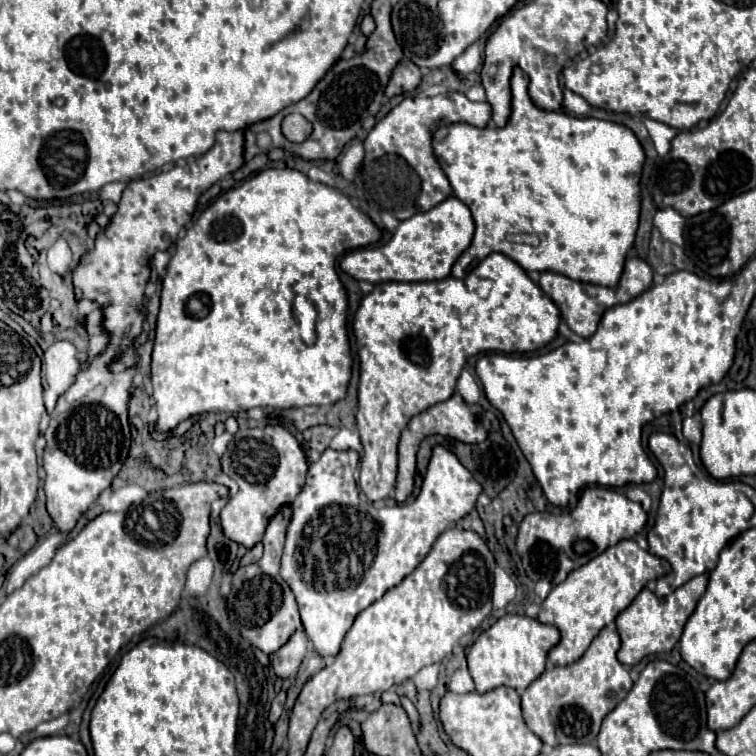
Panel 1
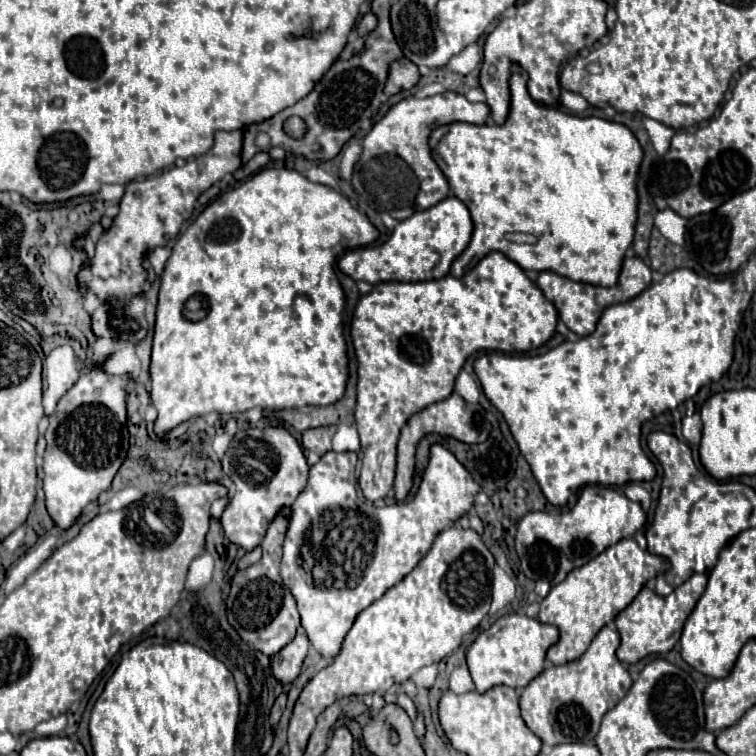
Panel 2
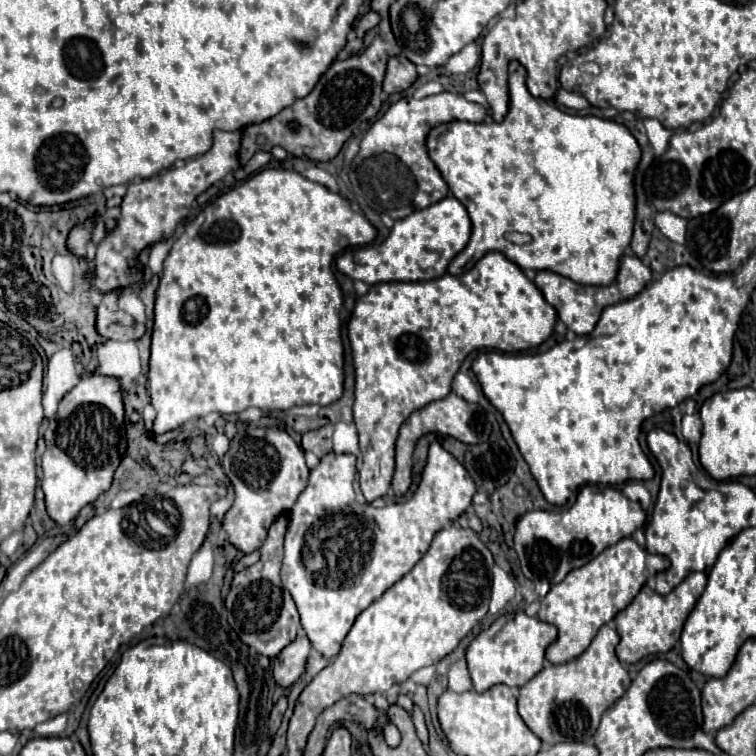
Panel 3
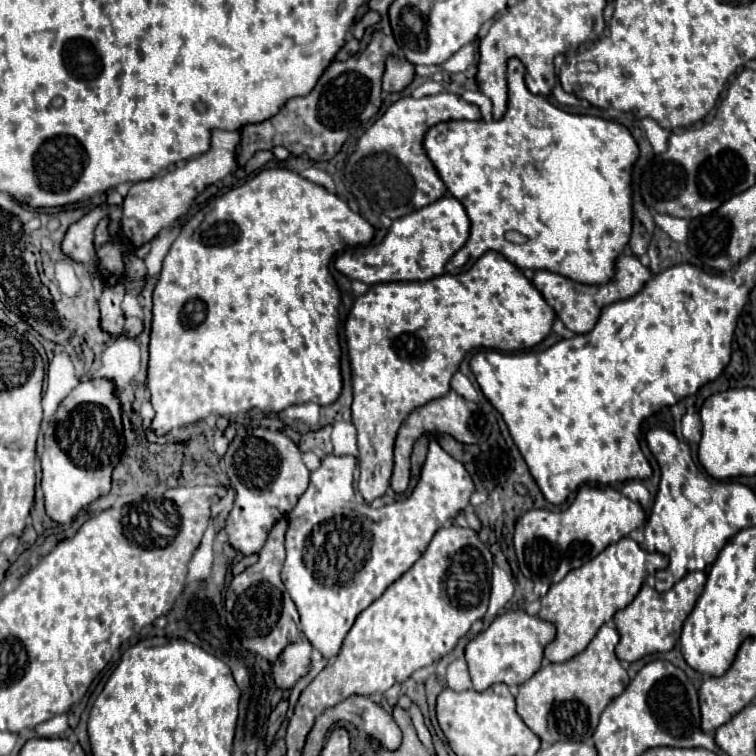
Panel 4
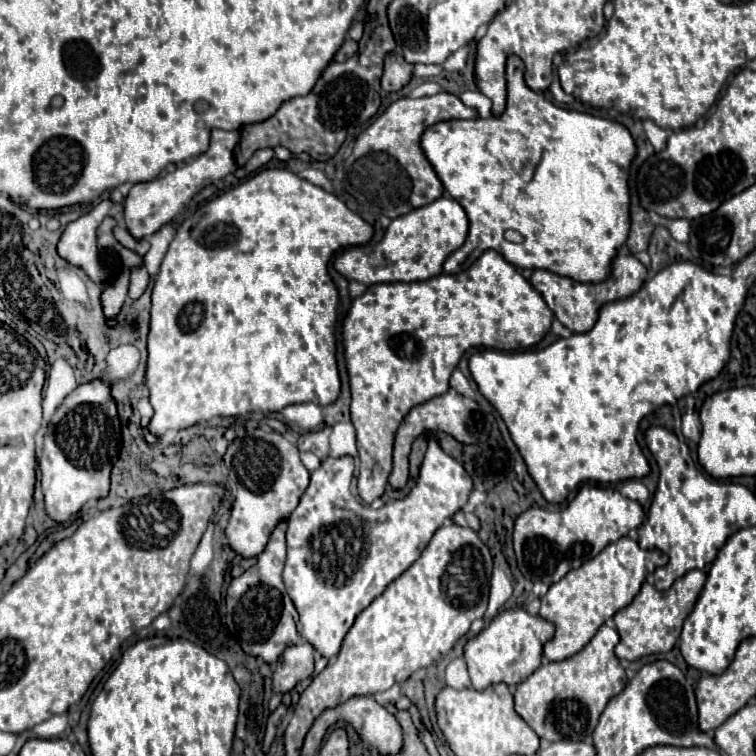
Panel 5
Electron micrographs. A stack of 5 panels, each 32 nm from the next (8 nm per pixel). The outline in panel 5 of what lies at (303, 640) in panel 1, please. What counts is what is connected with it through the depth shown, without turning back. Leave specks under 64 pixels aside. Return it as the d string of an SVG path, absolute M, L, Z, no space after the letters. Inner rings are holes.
M300 642L296 646L288 646L278 664L274 666L272 676L272 690L286 694L298 682L312 678L314 674L314 648L308 642Z

